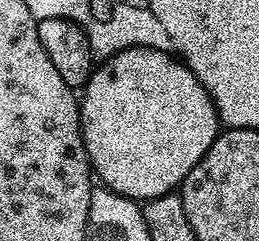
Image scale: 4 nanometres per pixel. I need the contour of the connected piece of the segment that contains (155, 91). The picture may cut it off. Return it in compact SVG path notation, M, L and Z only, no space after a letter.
M131 47L101 62L93 70L88 82L84 84L79 105L80 132L84 138L84 148L88 154L88 162L92 164L95 178L103 186L107 187L109 191L117 191L118 194L137 201L147 201L149 199L157 199L163 195L173 194L188 176L190 169L194 169L194 165L198 165L198 161L202 161L206 149L210 149L210 145L216 140L217 135L222 130L216 103L208 96L208 91L200 84L198 77L194 77L192 70L184 63L181 63L177 56L166 51L150 49L149 47Z

